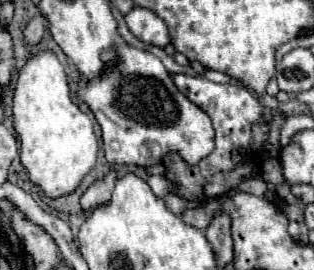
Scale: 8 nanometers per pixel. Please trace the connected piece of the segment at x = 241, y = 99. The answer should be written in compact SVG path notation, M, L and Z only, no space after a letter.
M175 74L173 76L175 86L195 104L199 106L203 112L209 114L213 126L215 126L215 150L209 156L200 161L199 164L191 166L179 156L179 175L175 175L175 181L182 191L182 195L187 199L205 198L205 202L201 206L205 206L212 199L204 193L204 185L207 178L216 172L223 172L223 168L235 168L237 164L241 164L243 156L247 156L251 152L249 148L249 140L251 140L251 126L253 122L257 122L259 116L265 116L267 122L271 122L271 118L277 114L275 110L269 110L267 106L263 106L247 88L241 86L233 86L233 84L215 84L203 76L185 76L185 74Z

